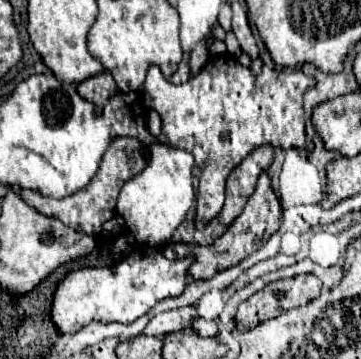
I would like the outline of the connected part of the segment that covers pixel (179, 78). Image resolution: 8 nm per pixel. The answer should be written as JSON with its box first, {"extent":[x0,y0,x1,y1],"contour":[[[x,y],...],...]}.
{"extent":[169,53,191,85],"contour":[[[185,53],[185,55],[183,55],[183,61],[181,61],[181,65],[179,65],[179,69],[177,69],[177,73],[171,75],[169,81],[175,83],[175,85],[179,85],[179,83],[183,83],[183,81],[189,79],[189,73],[191,73],[191,69],[189,69],[189,53]]]}

